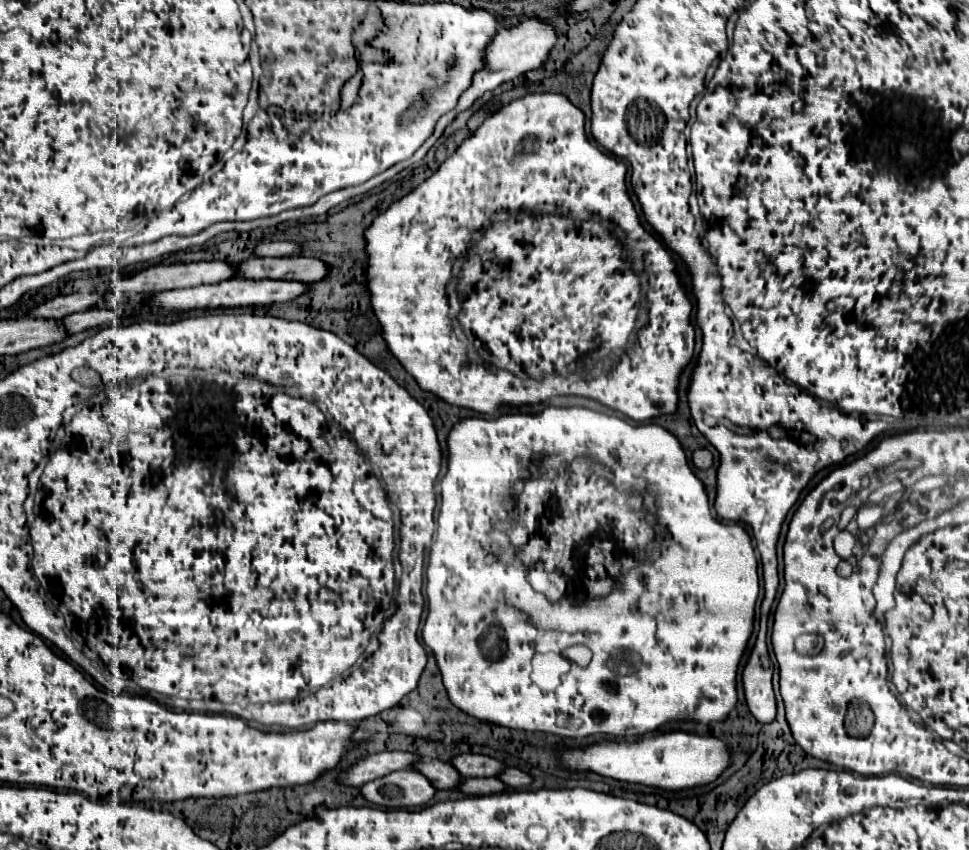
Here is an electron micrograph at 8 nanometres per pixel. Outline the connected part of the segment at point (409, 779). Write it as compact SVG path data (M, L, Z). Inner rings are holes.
M414 769L394 771L386 777L374 779L360 787L362 795L380 807L390 809L408 809L408 807L422 807L430 803L436 789L434 785Z

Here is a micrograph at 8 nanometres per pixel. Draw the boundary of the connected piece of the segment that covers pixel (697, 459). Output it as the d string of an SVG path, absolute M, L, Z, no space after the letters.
M698 449L698 451L694 451L692 461L698 469L708 469L708 467L712 467L712 453L708 449Z

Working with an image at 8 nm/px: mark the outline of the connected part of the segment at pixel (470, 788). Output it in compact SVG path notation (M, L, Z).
M486 777L486 779L464 779L460 785L460 791L468 795L492 795L492 793L502 793L508 787L498 779L498 777Z

